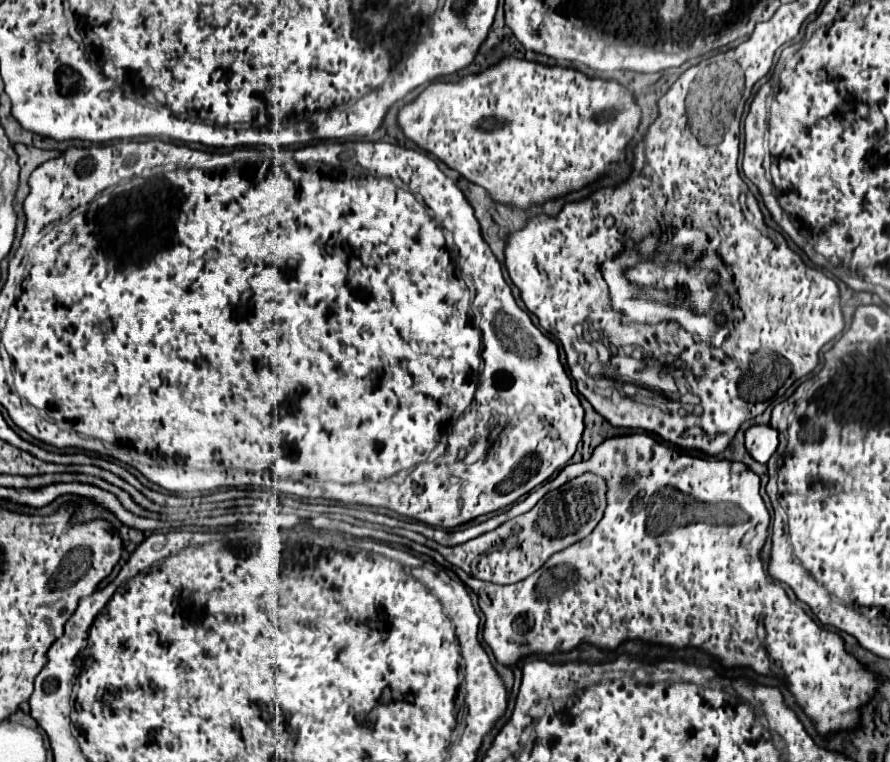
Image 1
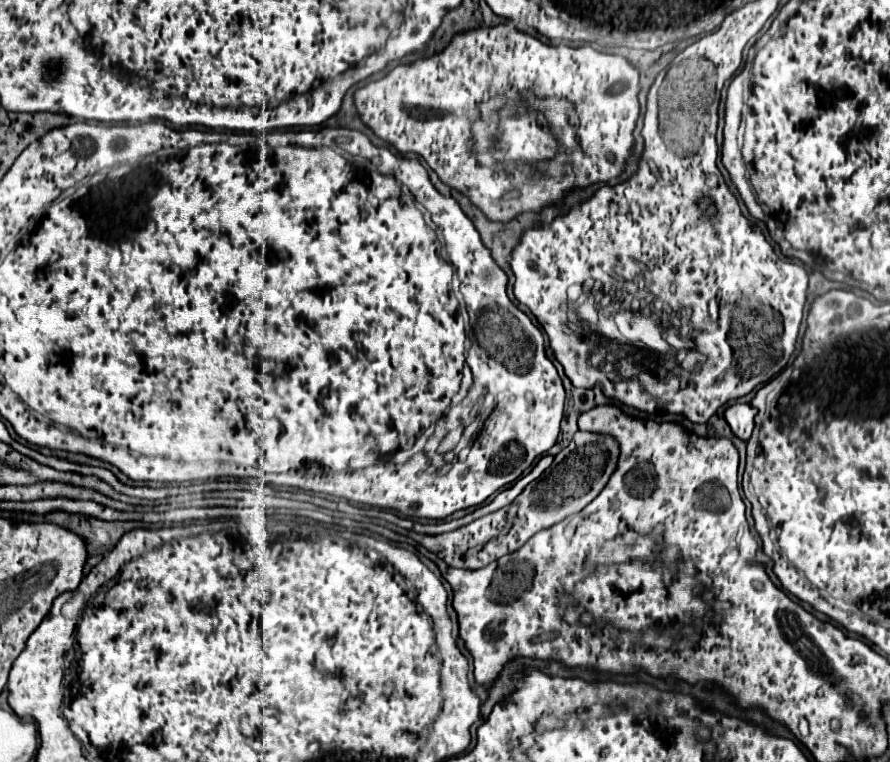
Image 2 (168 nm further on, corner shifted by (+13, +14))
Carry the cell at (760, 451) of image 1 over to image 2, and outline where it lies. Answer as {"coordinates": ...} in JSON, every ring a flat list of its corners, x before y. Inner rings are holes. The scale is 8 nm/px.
{"coordinates":[[732,404,724,412,724,420,728,422,734,436,738,436,740,440,750,438,754,428,754,416,756,416,756,408,752,408,750,404]]}

